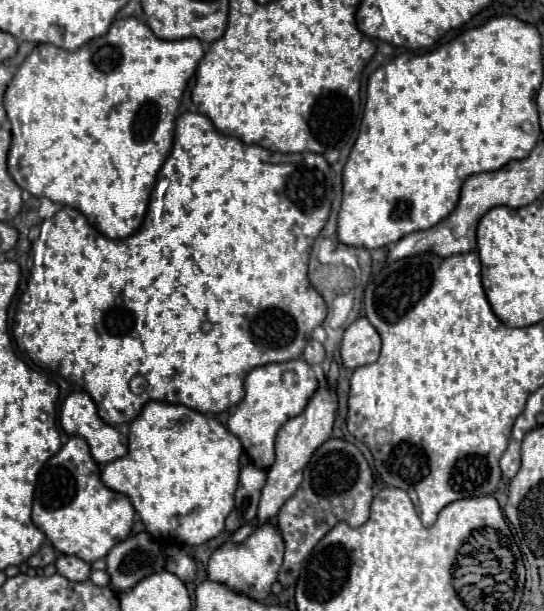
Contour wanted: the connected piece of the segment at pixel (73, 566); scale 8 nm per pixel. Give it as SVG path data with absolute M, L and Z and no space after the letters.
M59 555L55 561L57 573L69 581L85 581L91 575L91 565L73 555Z

